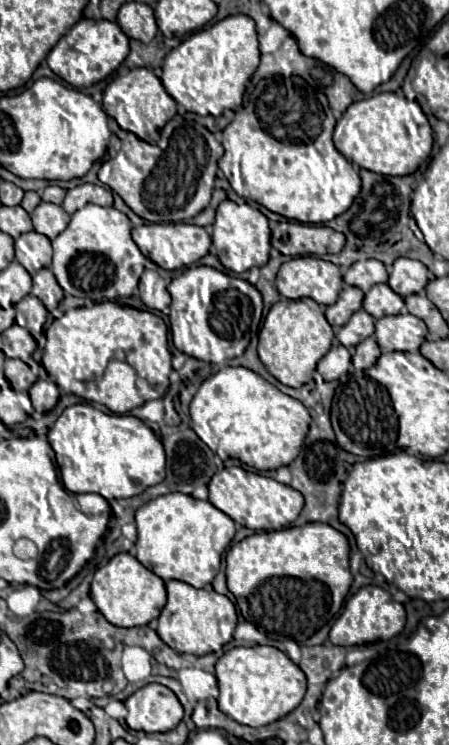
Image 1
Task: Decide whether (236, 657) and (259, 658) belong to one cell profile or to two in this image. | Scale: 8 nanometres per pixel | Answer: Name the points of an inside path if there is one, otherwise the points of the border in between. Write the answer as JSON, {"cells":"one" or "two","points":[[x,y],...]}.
{"cells":"one","points":[[247,653]]}

